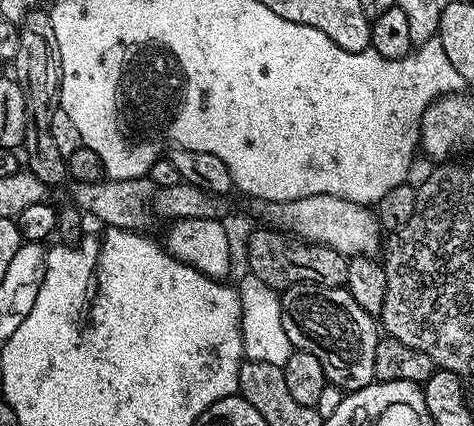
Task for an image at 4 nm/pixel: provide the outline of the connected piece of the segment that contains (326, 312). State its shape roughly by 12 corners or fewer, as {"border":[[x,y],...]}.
{"border":[[297,286],[282,326],[329,385],[376,380],[378,324],[347,287]]}

